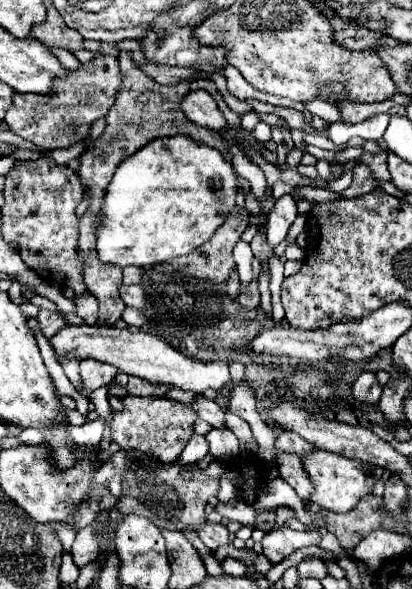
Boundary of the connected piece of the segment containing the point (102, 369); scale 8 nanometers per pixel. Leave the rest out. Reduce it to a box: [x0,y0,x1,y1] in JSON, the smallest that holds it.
[81,361,117,391]

